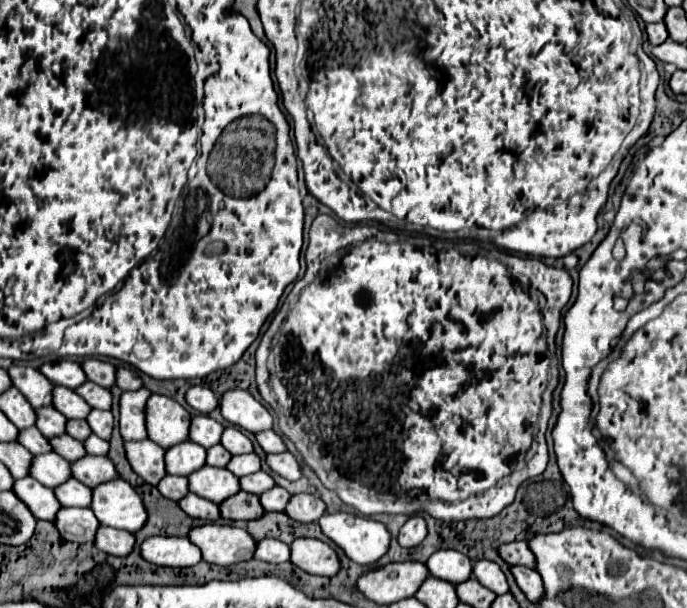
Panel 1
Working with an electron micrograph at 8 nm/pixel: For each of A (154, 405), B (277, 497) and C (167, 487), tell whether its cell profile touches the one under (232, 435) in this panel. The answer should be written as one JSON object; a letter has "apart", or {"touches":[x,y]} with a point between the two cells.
{"A":"apart","B":"apart","C":"apart"}

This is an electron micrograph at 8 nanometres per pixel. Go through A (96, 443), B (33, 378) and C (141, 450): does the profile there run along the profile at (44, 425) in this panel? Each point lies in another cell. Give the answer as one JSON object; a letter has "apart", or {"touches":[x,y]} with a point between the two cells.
{"A":"apart","B":{"touches":[43,406]},"C":"apart"}

